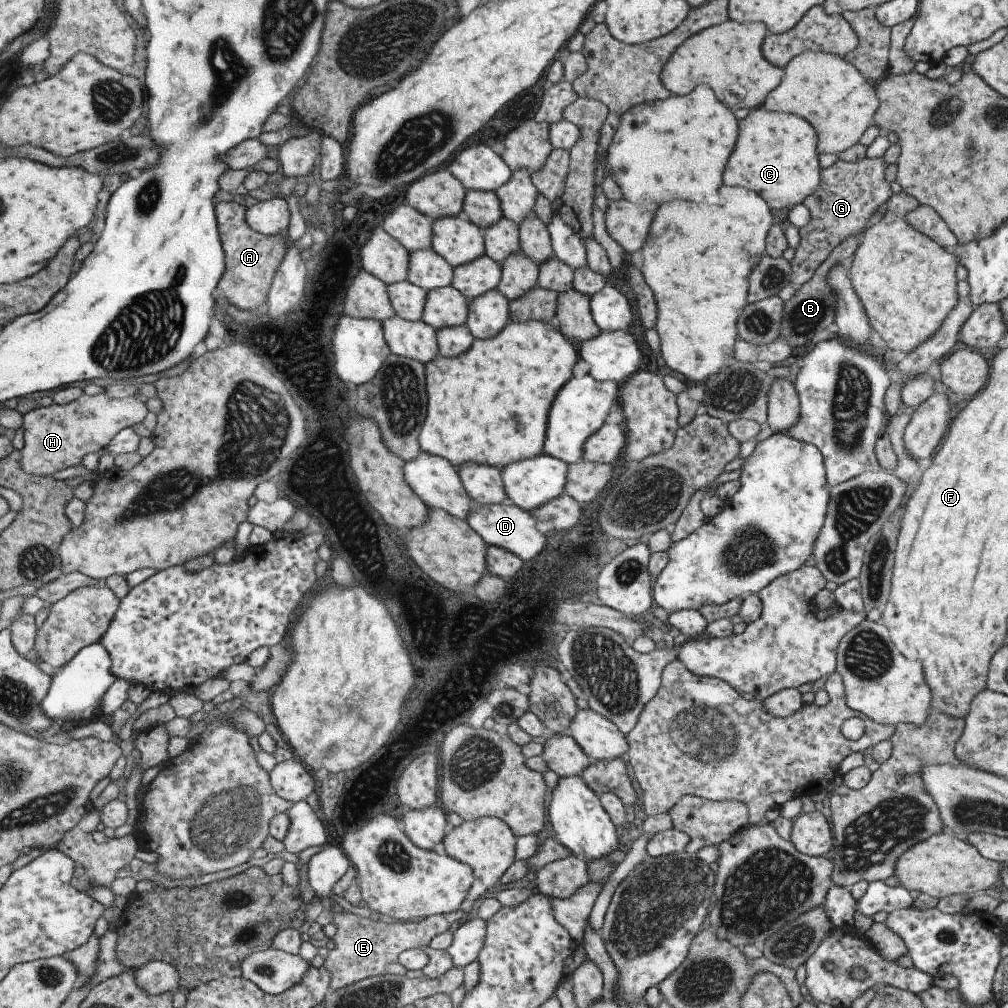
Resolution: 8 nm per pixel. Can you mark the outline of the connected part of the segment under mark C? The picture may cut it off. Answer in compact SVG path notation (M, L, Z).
M755 108L739 120L737 142L723 170L723 184L743 186L763 198L775 213L783 212L817 190L821 182L818 154L817 132L803 118Z

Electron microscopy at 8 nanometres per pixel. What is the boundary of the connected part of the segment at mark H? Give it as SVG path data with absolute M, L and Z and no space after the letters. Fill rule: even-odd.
M86 390L80 397L66 405L53 403L24 414L24 446L22 465L25 472L51 477L65 468L77 466L87 454L107 449L126 427L133 427L144 420L145 404L137 394L125 398L109 398L104 394L89 396Z

